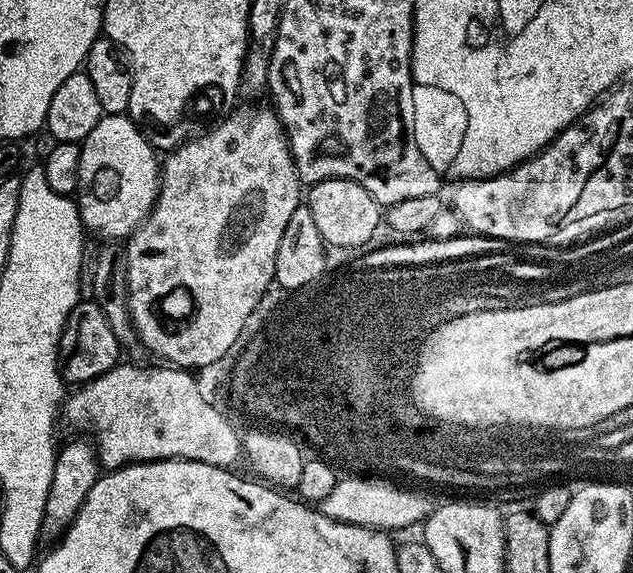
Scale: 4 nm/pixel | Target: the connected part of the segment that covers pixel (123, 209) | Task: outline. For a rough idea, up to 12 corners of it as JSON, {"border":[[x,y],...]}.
{"border":[[127,115],[80,144],[85,229],[132,235],[160,193],[161,161]]}

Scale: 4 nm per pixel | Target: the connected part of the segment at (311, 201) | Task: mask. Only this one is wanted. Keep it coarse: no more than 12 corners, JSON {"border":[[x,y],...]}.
{"border":[[323,180],[306,203],[325,245],[371,245],[382,206],[358,182]]}

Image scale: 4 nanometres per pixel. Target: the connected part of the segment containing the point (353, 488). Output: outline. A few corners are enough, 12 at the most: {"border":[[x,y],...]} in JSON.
{"border":[[364,474],[337,479],[326,518],[393,530],[423,525],[434,501]]}

